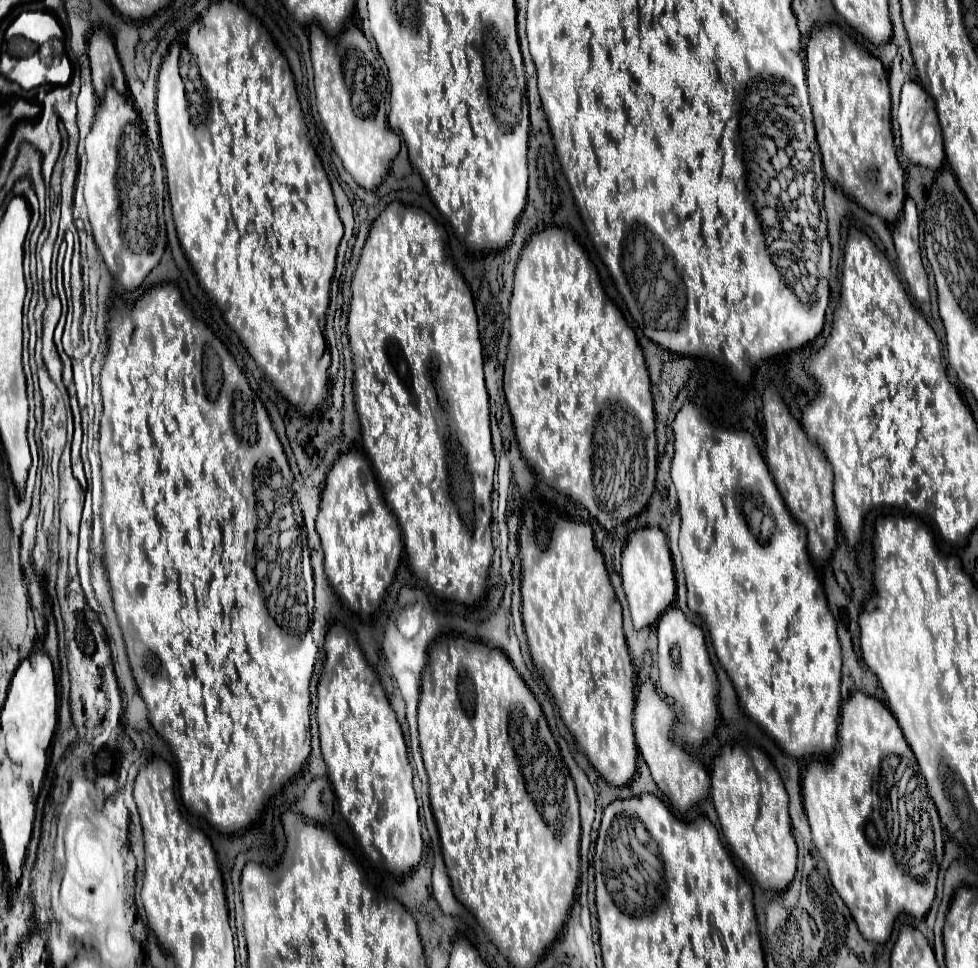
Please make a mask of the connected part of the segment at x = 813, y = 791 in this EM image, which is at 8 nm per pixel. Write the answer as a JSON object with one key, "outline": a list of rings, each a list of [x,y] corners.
{"outline":[[[856,691],[844,703],[838,731],[838,749],[826,761],[814,761],[804,771],[802,797],[814,845],[824,857],[830,881],[850,909],[864,939],[884,943],[890,937],[894,919],[900,913],[908,913],[916,919],[922,919],[928,913],[936,895],[936,877],[942,863],[944,833],[936,805],[928,795],[926,781],[918,769],[912,749],[888,707],[884,707],[876,697],[860,691]]]}

